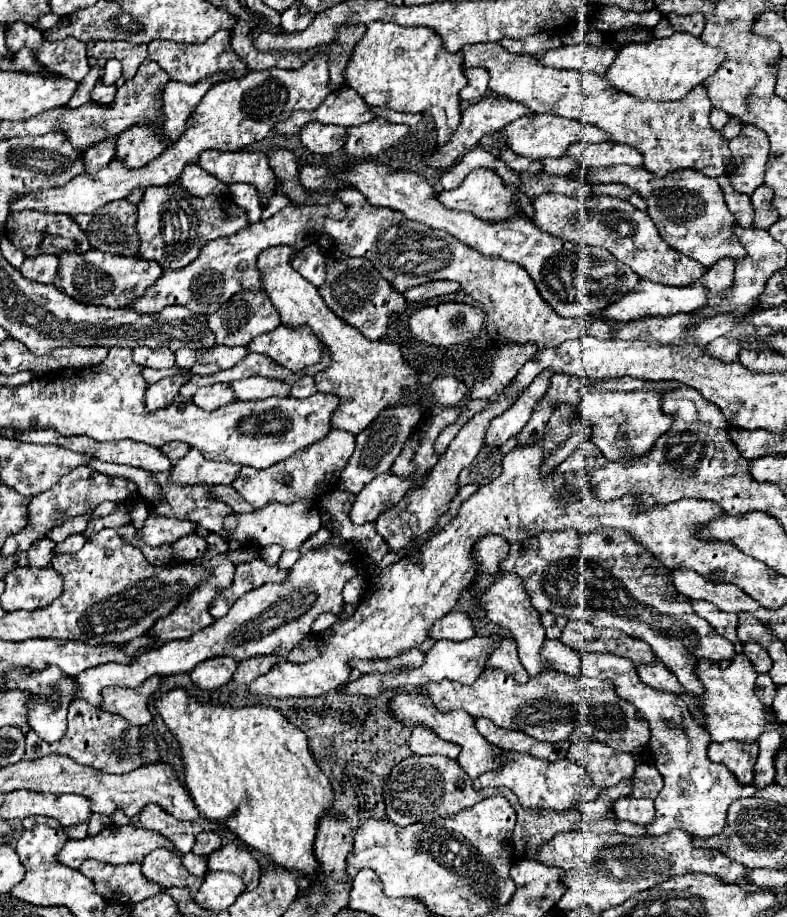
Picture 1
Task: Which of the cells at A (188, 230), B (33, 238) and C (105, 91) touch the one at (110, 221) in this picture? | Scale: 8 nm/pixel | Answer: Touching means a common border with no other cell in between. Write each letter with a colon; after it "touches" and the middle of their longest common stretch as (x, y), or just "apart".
A: touches (136, 231)
B: touches (82, 230)
C: apart

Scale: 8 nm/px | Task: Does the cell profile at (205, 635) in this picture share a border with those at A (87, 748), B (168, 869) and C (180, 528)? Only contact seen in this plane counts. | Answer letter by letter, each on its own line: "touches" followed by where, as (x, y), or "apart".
A: touches (87, 702)
B: apart
C: apart

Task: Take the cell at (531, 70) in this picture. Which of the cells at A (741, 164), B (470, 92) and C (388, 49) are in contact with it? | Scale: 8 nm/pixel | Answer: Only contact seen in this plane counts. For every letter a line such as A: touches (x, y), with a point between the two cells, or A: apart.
A: touches (731, 158)
B: touches (481, 67)
C: touches (463, 59)

